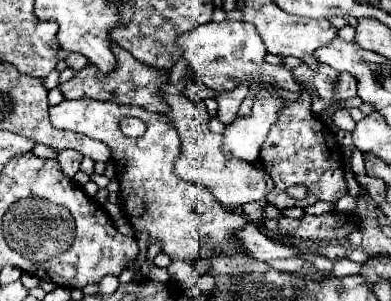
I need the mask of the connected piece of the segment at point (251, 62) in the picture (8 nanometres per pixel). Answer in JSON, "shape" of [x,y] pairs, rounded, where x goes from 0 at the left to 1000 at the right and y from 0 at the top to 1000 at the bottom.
{"shape":[[[570,66],[560,80],[535,73],[494,106],[478,106],[453,126],[448,153],[463,166],[463,193],[478,206],[488,259],[519,272],[545,299],[591,299],[616,266],[652,266],[668,246],[673,186],[683,179],[668,126],[652,106],[652,86],[606,66]]]}

